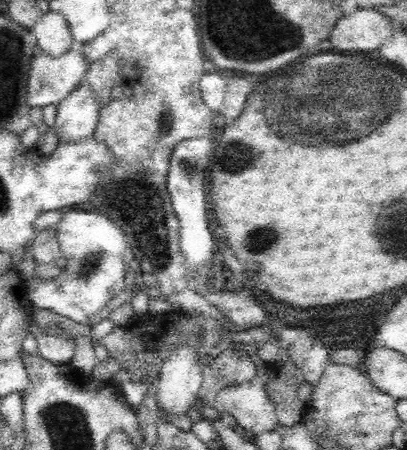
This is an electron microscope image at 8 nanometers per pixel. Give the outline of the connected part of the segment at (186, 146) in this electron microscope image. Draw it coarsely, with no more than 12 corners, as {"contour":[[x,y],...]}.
{"contour":[[210,138],[174,147],[167,188],[188,276],[208,264]]}

